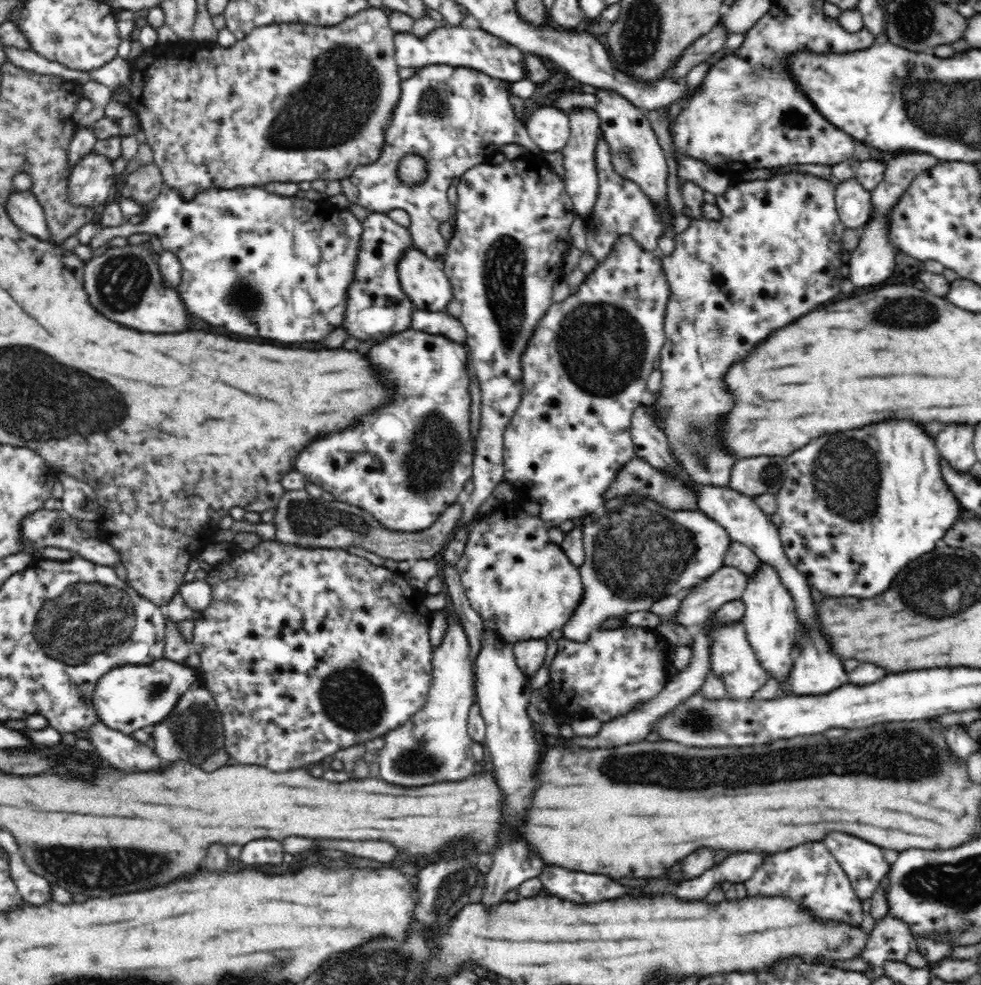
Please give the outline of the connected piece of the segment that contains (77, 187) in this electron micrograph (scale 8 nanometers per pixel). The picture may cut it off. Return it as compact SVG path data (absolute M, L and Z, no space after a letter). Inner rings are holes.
M90 152L71 169L69 201L74 206L101 208L116 181L112 160Z

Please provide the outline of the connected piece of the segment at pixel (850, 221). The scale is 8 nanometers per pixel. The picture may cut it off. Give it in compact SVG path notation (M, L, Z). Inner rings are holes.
M856 176L836 182L835 203L845 228L859 230L872 216L871 191L862 187Z

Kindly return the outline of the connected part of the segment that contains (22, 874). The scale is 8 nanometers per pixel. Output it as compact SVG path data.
M20 864L20 868L12 868L14 872L10 872L12 880L15 882L20 896L32 904L32 906L42 906L46 902L52 900L52 894L50 894L50 884L42 878L42 876L36 876L34 872L30 872L26 868L26 864Z

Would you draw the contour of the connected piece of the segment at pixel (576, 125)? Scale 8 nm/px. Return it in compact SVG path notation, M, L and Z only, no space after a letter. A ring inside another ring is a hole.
M572 108L568 116L571 134L567 146L564 146L564 150L561 151L565 170L562 179L566 192L572 199L576 216L584 220L590 217L596 200L598 200L598 173L596 173L594 154L597 141L602 135L599 127L601 122L596 111L591 109L579 108L578 111L574 111L574 108Z

